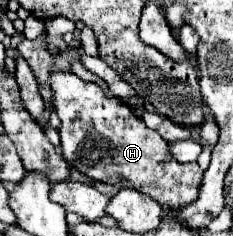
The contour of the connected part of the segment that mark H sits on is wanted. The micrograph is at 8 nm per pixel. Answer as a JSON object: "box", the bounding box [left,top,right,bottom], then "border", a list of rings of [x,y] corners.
{"box":[49,70,203,208],"border":[[[55,70],[49,78],[51,84],[51,104],[61,120],[61,150],[63,158],[75,166],[79,172],[93,180],[105,180],[109,184],[131,180],[135,188],[161,206],[183,208],[197,200],[203,170],[199,164],[179,164],[169,154],[169,144],[159,136],[159,132],[145,126],[131,108],[119,100],[111,100],[105,92],[91,82],[83,82],[71,72]]]}

